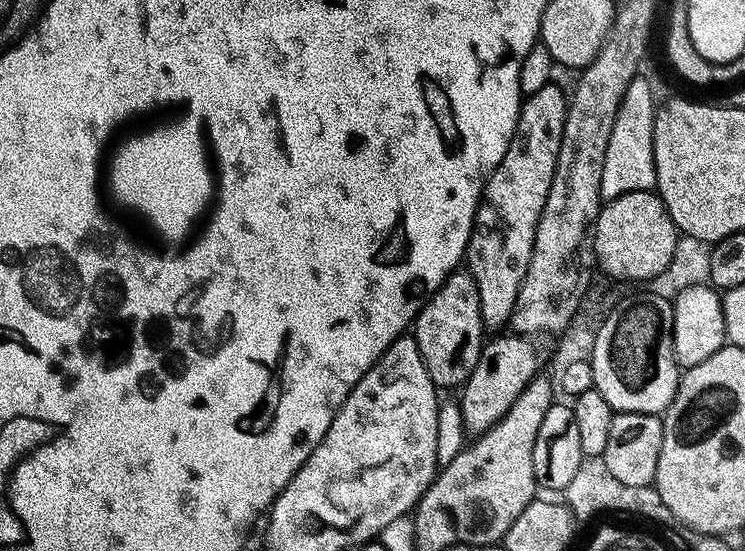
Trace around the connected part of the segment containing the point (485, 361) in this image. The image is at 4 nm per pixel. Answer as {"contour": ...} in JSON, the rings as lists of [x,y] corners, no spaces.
{"contour":[[[504,334],[493,335],[496,337],[493,340],[491,337],[485,343],[482,354],[478,358],[478,366],[474,366],[474,374],[470,374],[470,378],[463,384],[462,391],[459,393],[461,396],[458,396],[465,429],[472,434],[479,434],[493,428],[504,417],[506,410],[510,410],[510,406],[514,406],[514,402],[518,402],[518,394],[522,394],[522,390],[526,390],[528,383],[541,375],[540,366],[548,352],[541,339],[533,339],[533,337],[523,334],[500,335]]]}

